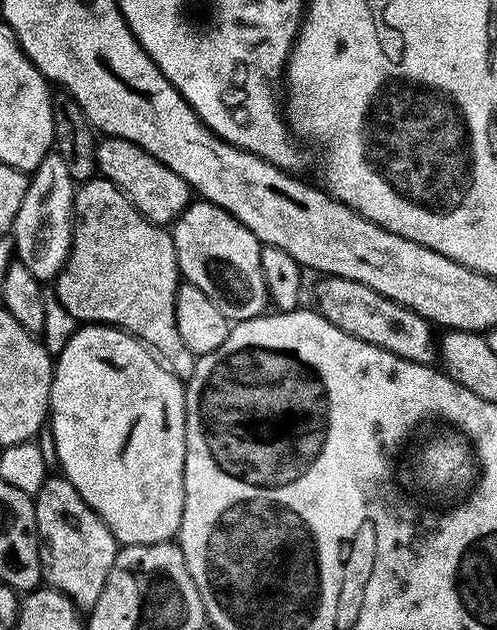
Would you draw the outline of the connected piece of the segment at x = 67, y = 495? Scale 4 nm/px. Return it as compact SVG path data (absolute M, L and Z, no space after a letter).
M50 475L35 494L37 539L41 546L41 579L46 585L59 590L78 609L92 610L103 594L107 574L119 551L111 530L81 500L79 490L71 486L64 475Z

